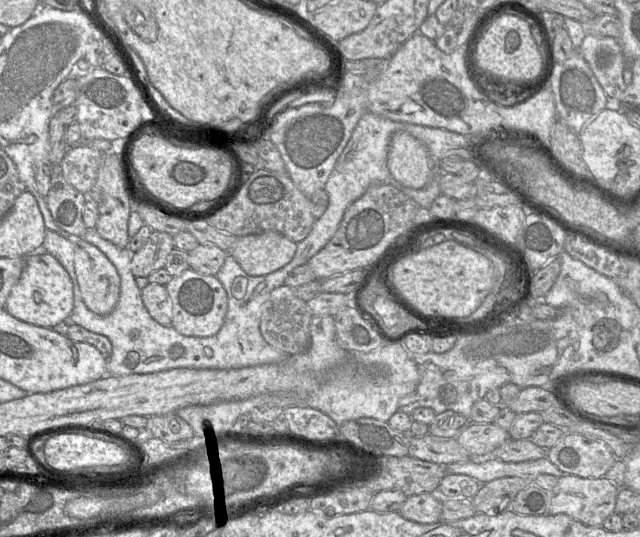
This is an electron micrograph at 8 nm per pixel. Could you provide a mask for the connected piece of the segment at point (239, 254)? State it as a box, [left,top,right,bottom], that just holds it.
[230,231,297,276]

